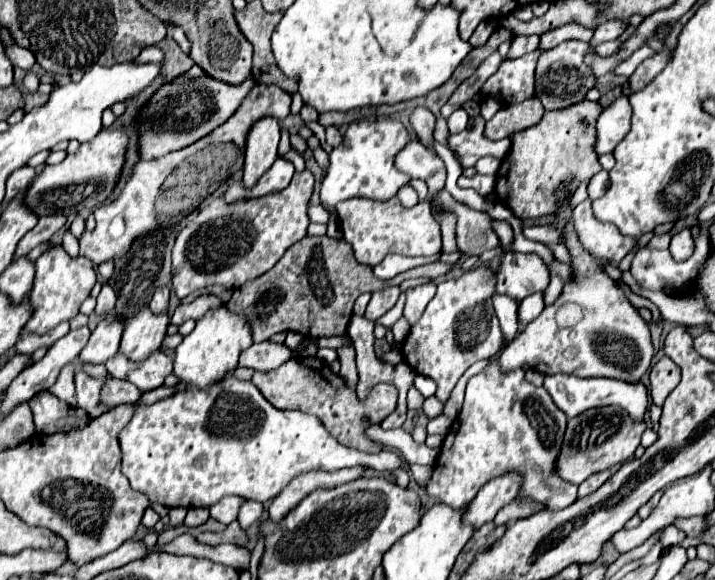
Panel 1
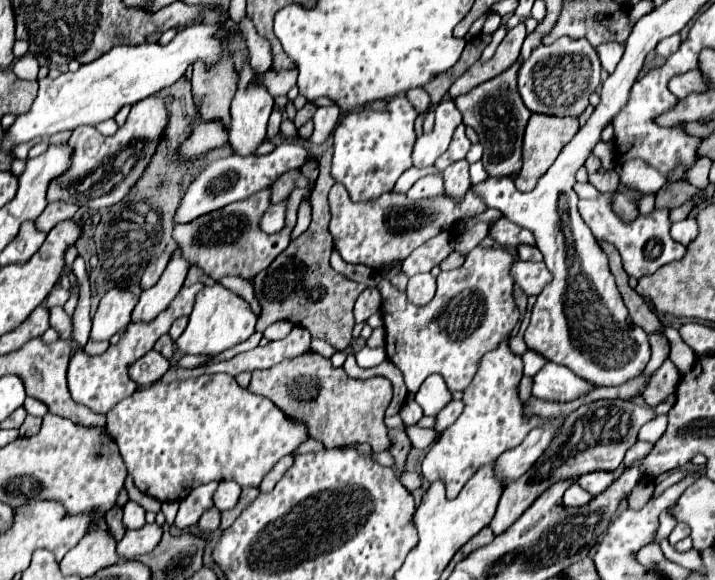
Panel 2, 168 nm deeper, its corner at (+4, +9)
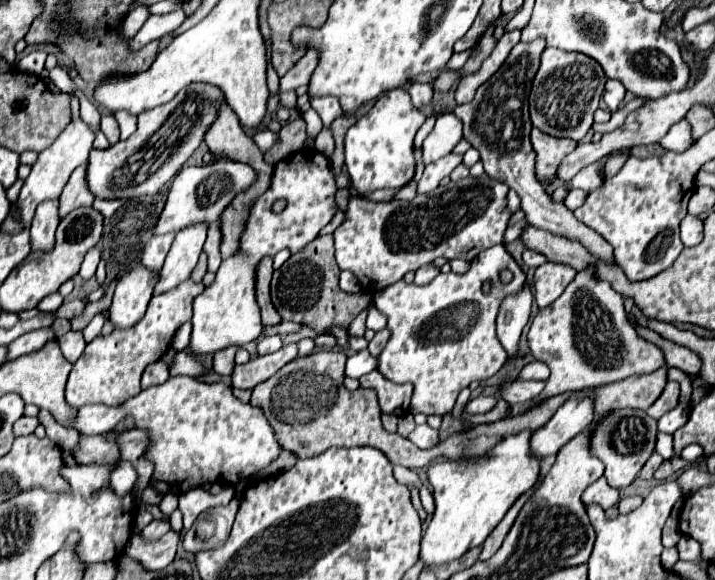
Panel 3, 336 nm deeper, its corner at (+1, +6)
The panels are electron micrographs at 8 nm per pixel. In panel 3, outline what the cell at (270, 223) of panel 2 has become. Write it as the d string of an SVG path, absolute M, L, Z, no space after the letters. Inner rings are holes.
M305 147L295 155L275 163L269 189L251 203L239 251L223 259L215 281L193 301L193 335L189 347L197 355L215 353L231 345L241 347L261 335L263 325L255 299L255 273L259 261L263 257L273 257L283 249L289 249L291 255L295 255L307 243L311 243L337 213L335 193L337 185L331 173L329 157L319 153L315 147ZM279 197L287 201L287 207L283 213L273 213L271 205Z

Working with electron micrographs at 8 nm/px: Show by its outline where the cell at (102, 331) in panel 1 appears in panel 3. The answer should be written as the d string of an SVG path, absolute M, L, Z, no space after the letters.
M143 265L129 269L117 283L113 305L109 309L109 321L119 329L133 327L145 315L155 289L155 281L159 281L159 273L155 273L153 269L147 269Z

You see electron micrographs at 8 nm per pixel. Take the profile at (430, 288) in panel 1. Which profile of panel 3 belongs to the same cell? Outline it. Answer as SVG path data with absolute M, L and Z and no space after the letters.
M433 263L423 265L423 267L417 269L417 273L415 273L415 283L417 283L417 285L427 285L427 283L431 283L439 273L441 273L441 269L435 267Z

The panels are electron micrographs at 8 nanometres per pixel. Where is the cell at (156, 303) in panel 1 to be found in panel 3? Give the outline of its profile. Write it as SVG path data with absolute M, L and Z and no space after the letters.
M165 233L165 235L159 235L159 237L151 237L145 245L143 245L143 251L141 251L141 263L149 269L155 269L159 271L163 267L163 261L169 253L169 247L173 243L173 237L175 233Z

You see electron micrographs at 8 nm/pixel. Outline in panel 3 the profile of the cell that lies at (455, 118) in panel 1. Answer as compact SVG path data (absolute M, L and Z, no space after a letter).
M445 113L437 117L433 131L423 141L423 161L425 165L445 157L453 151L453 147L461 141L461 123L453 113Z

